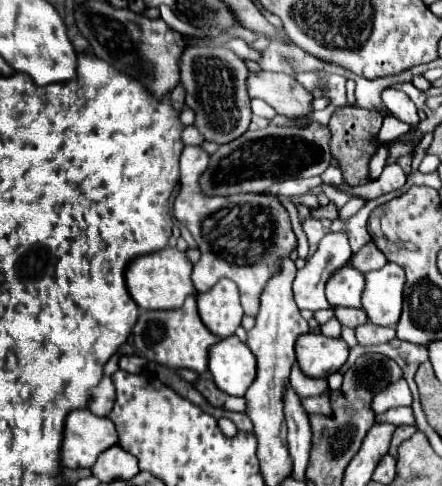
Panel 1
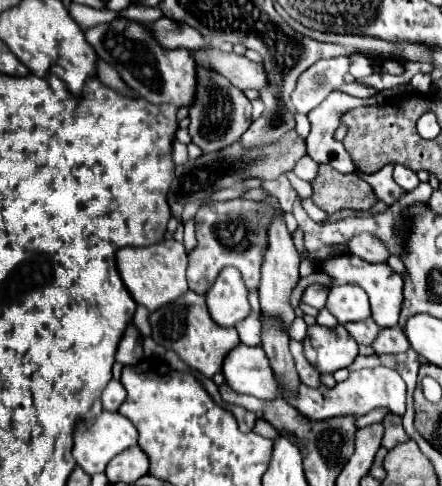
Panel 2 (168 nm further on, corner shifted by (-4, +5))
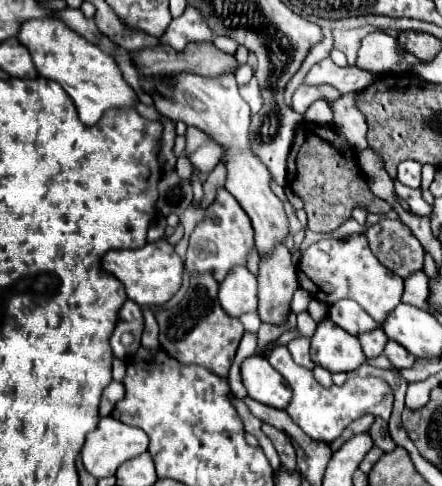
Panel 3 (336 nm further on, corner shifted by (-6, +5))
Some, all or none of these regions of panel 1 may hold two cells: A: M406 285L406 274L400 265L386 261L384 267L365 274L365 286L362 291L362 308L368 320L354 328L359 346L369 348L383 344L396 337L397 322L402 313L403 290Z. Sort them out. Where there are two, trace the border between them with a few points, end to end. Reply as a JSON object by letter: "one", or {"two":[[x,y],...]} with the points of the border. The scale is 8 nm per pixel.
{"A":{"two":[[368,320],[374,324],[395,328]]}}

